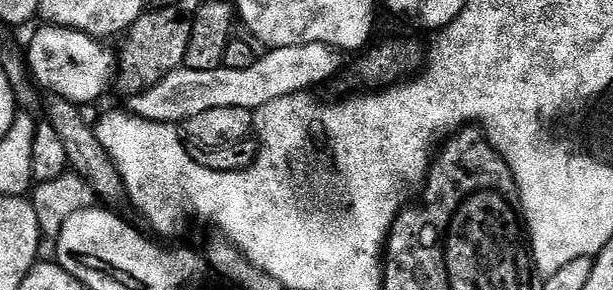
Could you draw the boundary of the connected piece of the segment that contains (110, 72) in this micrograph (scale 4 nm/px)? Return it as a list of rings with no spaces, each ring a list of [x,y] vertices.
[[[43,25],[31,39],[29,70],[34,82],[40,88],[48,87],[51,95],[60,95],[70,103],[86,105],[101,98],[103,90],[110,83],[112,86],[117,71],[117,55],[99,43],[102,42],[96,36],[77,29]]]

